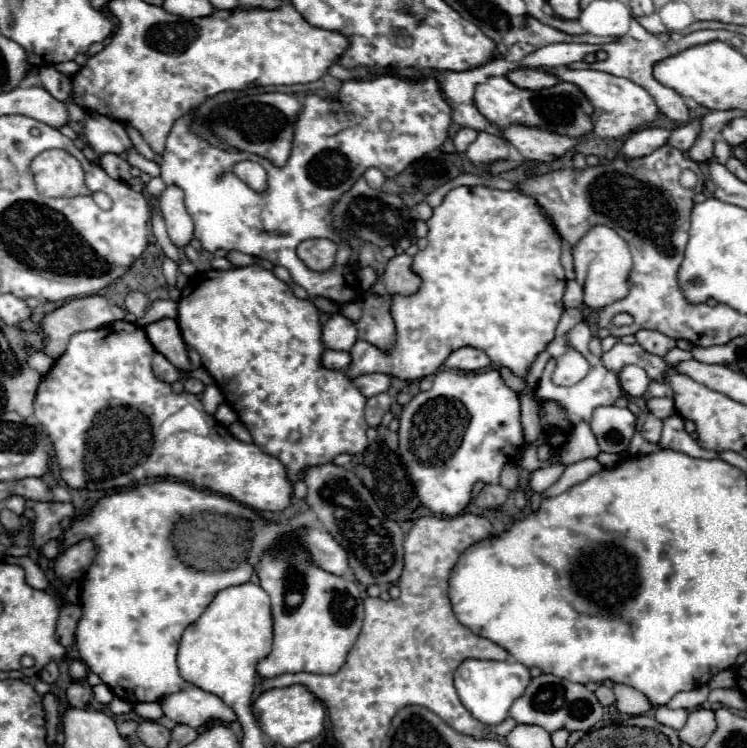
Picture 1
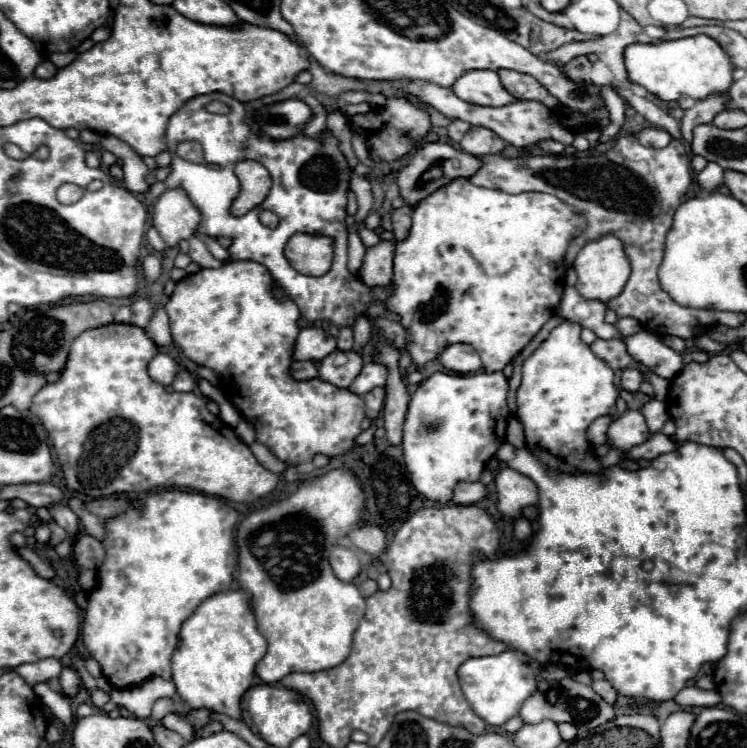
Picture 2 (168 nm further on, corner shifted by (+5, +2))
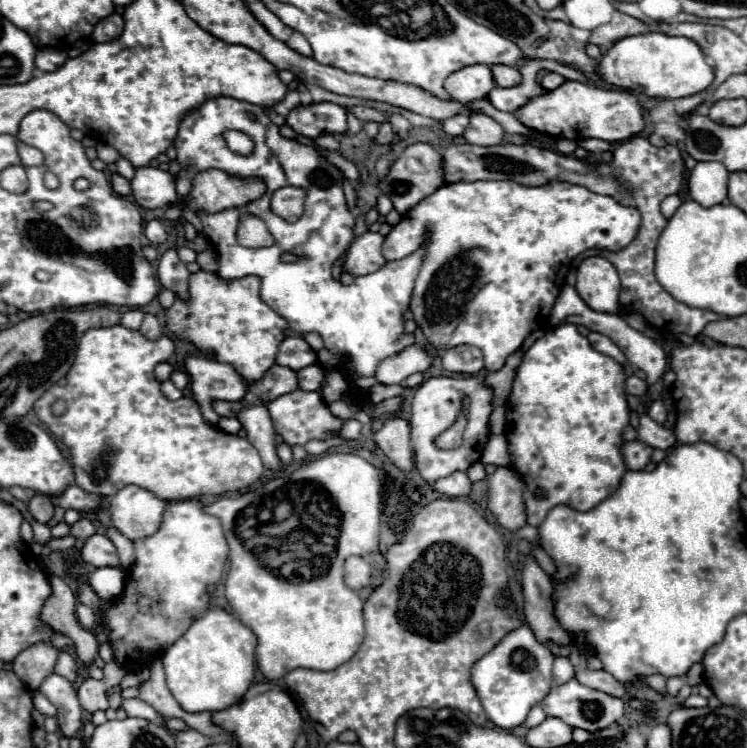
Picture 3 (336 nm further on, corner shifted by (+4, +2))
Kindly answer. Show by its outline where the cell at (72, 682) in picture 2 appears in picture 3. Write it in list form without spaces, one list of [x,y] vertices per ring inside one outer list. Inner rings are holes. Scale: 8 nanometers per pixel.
[[[59,650],[59,658],[55,664],[55,674],[65,676],[67,680],[75,682],[77,678],[77,660],[73,658],[71,650]]]

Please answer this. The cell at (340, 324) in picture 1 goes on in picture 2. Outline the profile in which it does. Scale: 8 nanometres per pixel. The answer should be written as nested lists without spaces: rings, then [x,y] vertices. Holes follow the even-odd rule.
[[[308,326],[298,334],[294,360],[322,360],[336,350],[336,338],[316,326]]]

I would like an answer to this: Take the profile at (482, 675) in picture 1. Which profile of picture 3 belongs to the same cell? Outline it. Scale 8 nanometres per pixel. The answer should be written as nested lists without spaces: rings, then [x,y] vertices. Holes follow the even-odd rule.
[[[527,626],[511,630],[491,652],[487,652],[471,670],[473,686],[489,720],[505,730],[517,728],[525,722],[529,710],[539,704],[555,686],[553,680],[555,656],[547,646],[541,646]]]

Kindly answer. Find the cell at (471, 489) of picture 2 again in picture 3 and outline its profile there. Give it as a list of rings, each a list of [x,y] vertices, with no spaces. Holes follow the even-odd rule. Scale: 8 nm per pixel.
[[[451,472],[445,478],[435,480],[433,488],[449,498],[457,498],[457,496],[467,496],[471,492],[471,480],[467,478],[465,472]]]

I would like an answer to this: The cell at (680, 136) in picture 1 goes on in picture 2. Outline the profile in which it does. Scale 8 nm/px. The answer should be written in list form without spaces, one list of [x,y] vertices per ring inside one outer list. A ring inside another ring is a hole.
[[[712,96],[706,100],[698,100],[692,108],[688,108],[680,120],[680,130],[684,140],[692,140],[692,130],[700,124],[712,124],[714,116],[724,110],[724,102],[728,96]]]

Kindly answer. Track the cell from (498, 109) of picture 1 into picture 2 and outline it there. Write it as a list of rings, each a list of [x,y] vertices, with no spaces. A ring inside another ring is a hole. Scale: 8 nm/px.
[[[470,70],[452,84],[452,90],[460,100],[478,106],[506,106],[518,102],[492,70]]]

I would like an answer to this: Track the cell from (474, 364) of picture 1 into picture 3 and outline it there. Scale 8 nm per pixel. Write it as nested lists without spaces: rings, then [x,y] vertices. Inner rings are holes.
[[[455,346],[443,356],[443,368],[457,374],[479,374],[483,370],[481,350],[475,346]]]

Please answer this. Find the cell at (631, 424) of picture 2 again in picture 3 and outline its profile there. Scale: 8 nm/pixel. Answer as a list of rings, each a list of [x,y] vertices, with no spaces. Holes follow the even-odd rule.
[[[647,414],[641,416],[641,424],[639,424],[639,440],[653,446],[653,448],[661,448],[661,450],[669,450],[671,446],[677,444],[677,438],[673,434],[673,430],[653,422]]]

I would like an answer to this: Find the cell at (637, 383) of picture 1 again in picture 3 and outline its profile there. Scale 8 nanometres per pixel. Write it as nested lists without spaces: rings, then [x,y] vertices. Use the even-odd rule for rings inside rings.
[[[629,376],[627,378],[627,392],[633,396],[643,396],[647,392],[647,382],[637,376]]]

